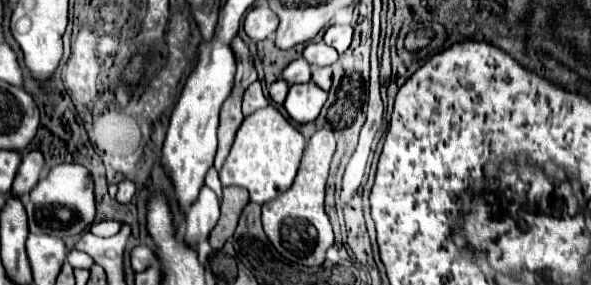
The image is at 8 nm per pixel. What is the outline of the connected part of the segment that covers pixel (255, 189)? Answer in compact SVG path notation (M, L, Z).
M270 104L246 116L240 124L230 154L222 164L220 182L222 186L246 188L250 194L250 202L266 204L292 186L304 146L304 136Z

